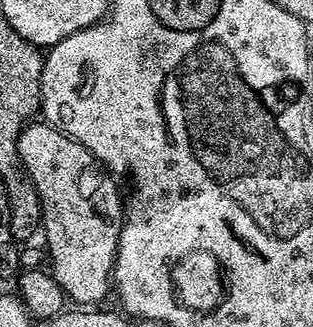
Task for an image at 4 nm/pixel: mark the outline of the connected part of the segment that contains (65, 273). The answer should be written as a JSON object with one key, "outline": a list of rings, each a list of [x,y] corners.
{"outline":[[[43,120],[33,121],[31,124],[25,126],[22,133],[20,133],[20,139],[18,140],[18,152],[20,153],[20,165],[26,168],[26,172],[30,176],[32,181],[32,187],[38,192],[40,197],[40,203],[44,209],[44,217],[42,219],[42,235],[48,241],[48,254],[52,257],[52,266],[50,265],[50,273],[58,280],[58,284],[63,288],[65,295],[69,299],[72,298],[73,303],[76,304],[100,304],[104,297],[109,297],[110,287],[112,286],[112,269],[114,268],[114,260],[116,259],[116,249],[118,248],[118,236],[120,235],[120,229],[124,226],[124,207],[125,203],[122,201],[122,194],[120,198],[120,190],[116,187],[117,179],[113,177],[109,171],[103,169],[99,162],[97,162],[94,155],[85,148],[80,142],[74,141],[69,138],[67,134],[60,133],[59,130],[55,130],[54,127],[49,126],[47,122]]]}

